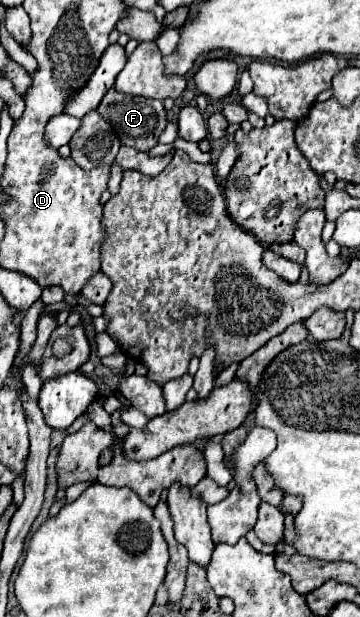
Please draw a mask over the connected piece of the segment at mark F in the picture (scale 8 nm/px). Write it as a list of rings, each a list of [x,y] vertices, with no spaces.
[[[113,88],[103,96],[97,112],[105,120],[109,120],[109,124],[113,124],[113,130],[117,132],[121,144],[131,146],[139,152],[151,150],[157,144],[161,132],[167,126],[167,114],[165,114],[165,108],[163,108],[161,100],[151,100],[151,98],[141,98],[141,96],[127,96],[127,94],[115,92]]]

